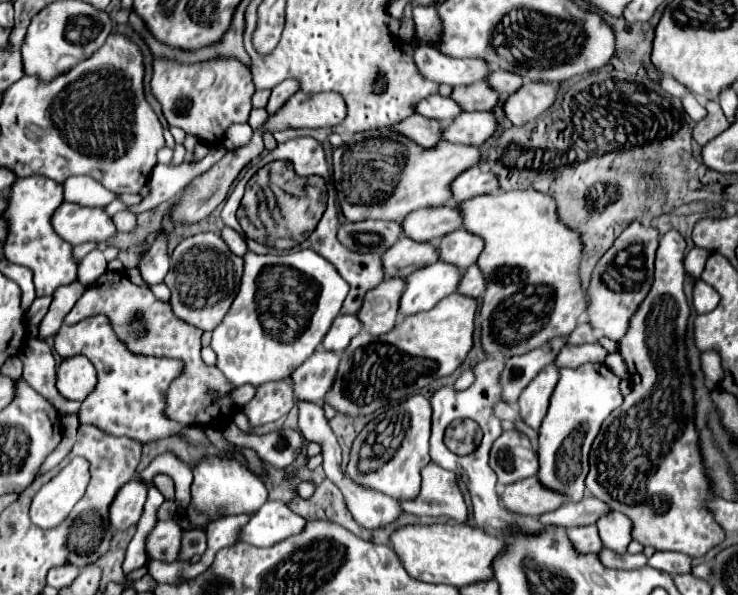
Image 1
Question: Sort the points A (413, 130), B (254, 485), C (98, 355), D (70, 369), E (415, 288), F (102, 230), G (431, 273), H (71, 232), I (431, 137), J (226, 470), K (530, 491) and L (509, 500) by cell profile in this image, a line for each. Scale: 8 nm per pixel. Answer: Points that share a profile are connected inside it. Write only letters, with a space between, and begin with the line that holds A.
A I
B J
C
D
E G
F H
K L

